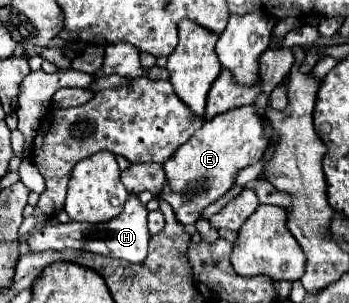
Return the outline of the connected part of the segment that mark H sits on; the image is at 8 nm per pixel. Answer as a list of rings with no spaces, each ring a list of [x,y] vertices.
[[[129,195],[123,211],[113,221],[107,221],[105,225],[89,225],[89,223],[75,223],[75,221],[65,223],[65,225],[45,223],[45,225],[37,227],[33,233],[29,233],[27,243],[29,243],[29,251],[33,251],[33,253],[47,251],[47,249],[55,249],[55,251],[81,249],[81,251],[99,253],[105,257],[141,263],[147,257],[149,239],[151,239],[151,235],[147,229],[147,209],[145,209],[145,205],[141,205],[137,195]]]

